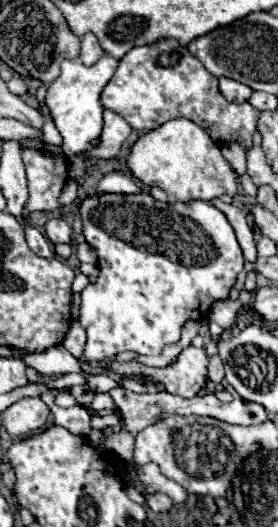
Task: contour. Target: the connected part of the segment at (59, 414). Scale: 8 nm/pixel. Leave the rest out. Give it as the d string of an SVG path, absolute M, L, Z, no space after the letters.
M50 393L40 395L40 398L49 406L50 411L54 414L54 422L58 426L64 426L72 434L78 436L88 436L90 434L90 414L82 406L70 406L70 408L61 408L54 402L55 396Z

